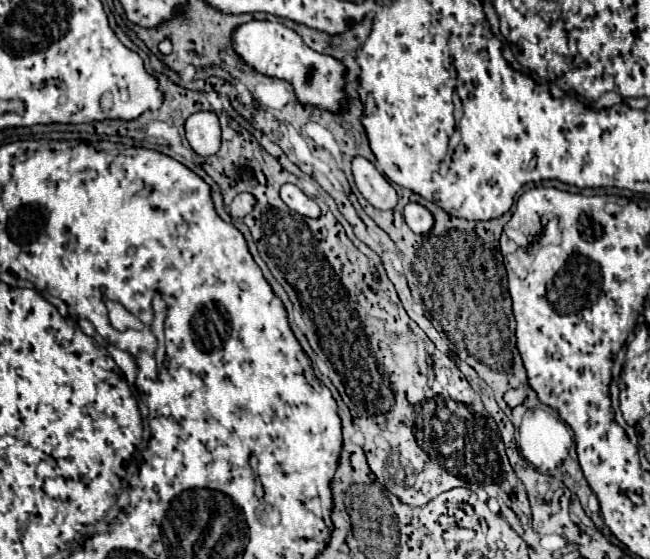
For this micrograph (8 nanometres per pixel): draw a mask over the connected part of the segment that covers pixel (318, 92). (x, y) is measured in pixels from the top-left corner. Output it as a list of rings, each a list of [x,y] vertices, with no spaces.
[[[251,21],[235,29],[233,33],[235,51],[259,73],[285,79],[293,85],[295,95],[305,105],[315,105],[321,109],[337,111],[345,101],[343,93],[343,65],[329,55],[315,53],[309,49],[301,37],[285,27],[281,21]]]

